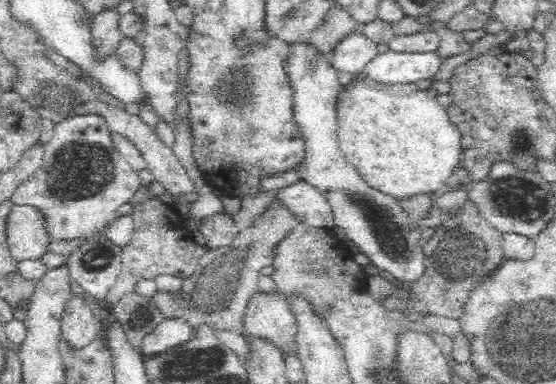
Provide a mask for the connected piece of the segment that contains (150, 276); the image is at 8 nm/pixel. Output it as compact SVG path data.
M141 186L131 200L131 219L133 220L133 238L122 248L122 267L115 284L108 290L104 302L114 306L124 294L135 291L139 280L155 280L161 275L173 275L177 278L189 278L197 268L199 260L208 252L205 245L197 244L186 229L183 216L177 212L175 204L161 202L151 188Z

